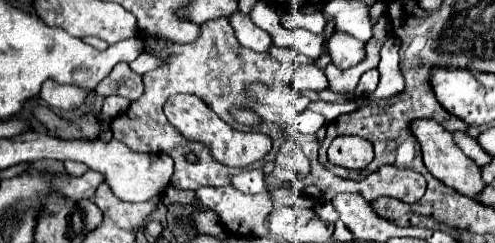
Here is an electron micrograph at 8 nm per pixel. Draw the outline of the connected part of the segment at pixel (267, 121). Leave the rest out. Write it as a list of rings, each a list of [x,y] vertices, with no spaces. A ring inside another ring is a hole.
[[[224,17],[202,23],[200,35],[192,43],[174,43],[170,39],[158,39],[158,37],[146,39],[144,43],[146,43],[144,51],[154,55],[154,57],[164,59],[164,63],[158,69],[144,75],[144,95],[138,97],[136,101],[132,101],[130,109],[124,115],[118,115],[110,123],[110,129],[114,133],[114,139],[126,143],[132,151],[172,155],[174,161],[176,161],[174,163],[174,175],[170,179],[172,187],[178,187],[178,189],[184,189],[184,191],[196,191],[200,187],[230,185],[230,175],[236,175],[240,170],[262,169],[266,161],[274,161],[274,155],[278,153],[280,145],[288,138],[296,139],[302,147],[306,147],[304,141],[308,141],[310,147],[317,147],[311,152],[304,150],[309,160],[312,161],[310,159],[312,155],[318,156],[320,144],[317,133],[306,135],[306,133],[298,131],[298,117],[304,111],[298,111],[294,106],[291,108],[291,113],[287,115],[285,112],[280,112],[280,109],[274,107],[274,105],[262,105],[262,103],[256,103],[254,99],[248,97],[248,85],[252,85],[252,83],[270,85],[274,81],[274,73],[278,71],[280,65],[278,65],[276,59],[270,57],[268,51],[258,53],[258,51],[252,51],[248,47],[242,47],[238,43],[238,39],[234,37],[230,23]],[[176,93],[190,93],[190,95],[200,97],[226,123],[234,121],[234,117],[230,113],[232,105],[240,105],[240,107],[256,111],[262,117],[262,123],[256,127],[256,131],[272,137],[272,149],[268,151],[268,155],[264,159],[256,161],[244,169],[224,167],[222,163],[212,159],[209,148],[205,144],[187,141],[166,119],[162,107],[170,99],[170,95],[176,95]],[[188,151],[194,151],[198,155],[198,161],[186,161],[184,153],[188,153]]]

